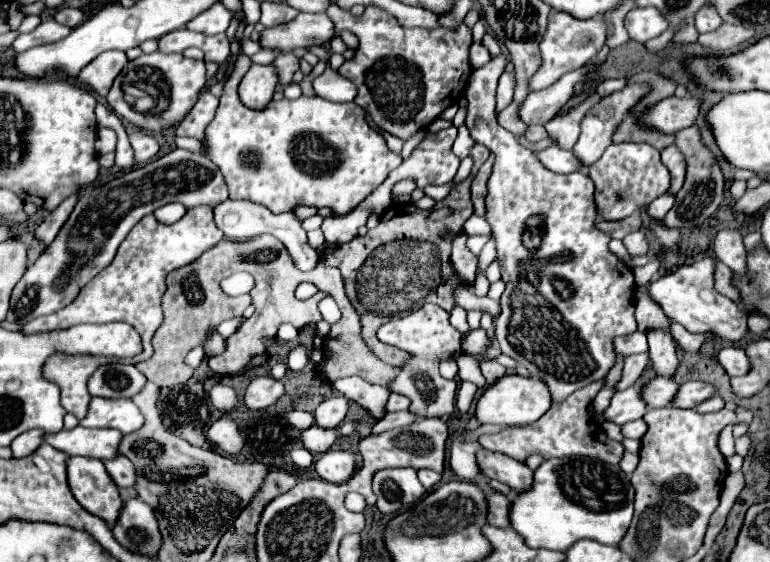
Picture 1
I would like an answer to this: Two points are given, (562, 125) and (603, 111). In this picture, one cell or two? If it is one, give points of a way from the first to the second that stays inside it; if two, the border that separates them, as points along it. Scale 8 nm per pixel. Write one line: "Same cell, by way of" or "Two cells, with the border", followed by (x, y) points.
Two cells, with the border (578, 141), (582, 132), (582, 127), (580, 126), (582, 118), (590, 112), (592, 106), (600, 102), (602, 97)

